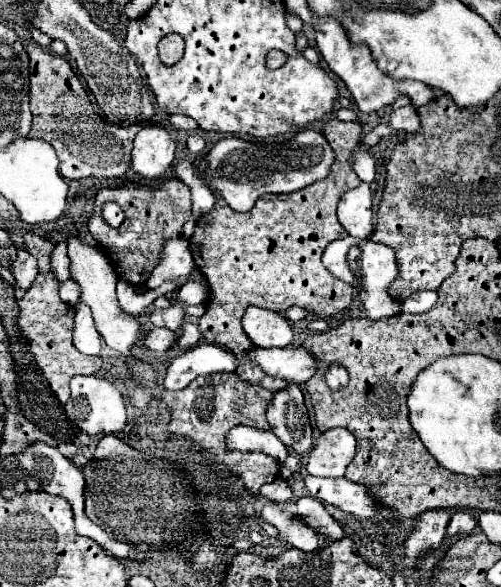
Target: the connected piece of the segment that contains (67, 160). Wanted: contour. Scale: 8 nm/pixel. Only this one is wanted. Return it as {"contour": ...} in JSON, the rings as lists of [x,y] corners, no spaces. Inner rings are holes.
{"contour":[[[27,43],[25,51],[29,55],[29,79],[31,79],[31,113],[33,127],[31,139],[45,139],[51,143],[59,155],[59,171],[65,179],[123,179],[131,163],[133,139],[141,125],[111,125],[105,121],[91,105],[89,93],[83,89],[81,81],[73,73],[69,61],[59,55],[43,51],[37,43]]]}

